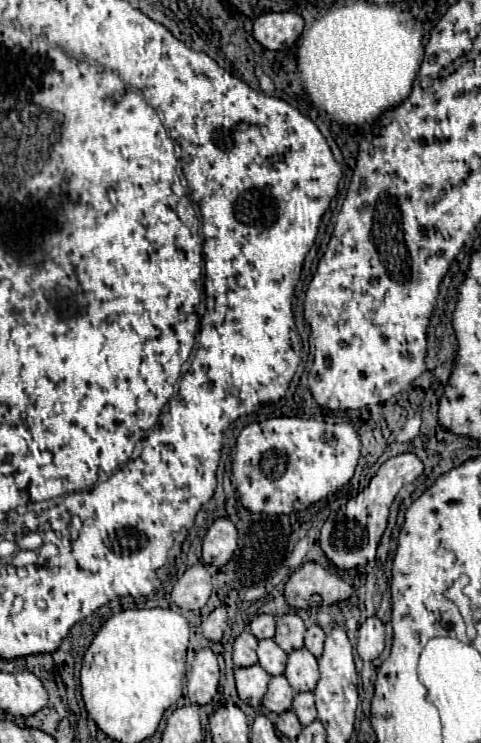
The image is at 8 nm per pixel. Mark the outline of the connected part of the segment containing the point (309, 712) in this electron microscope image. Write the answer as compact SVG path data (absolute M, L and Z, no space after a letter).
M301 692L293 698L293 712L297 714L299 722L303 726L311 724L317 718L317 710L315 710L315 702L313 702L313 692Z

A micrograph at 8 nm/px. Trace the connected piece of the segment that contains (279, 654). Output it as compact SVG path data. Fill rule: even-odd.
M271 638L259 640L257 656L259 656L259 664L267 670L267 674L271 674L271 676L283 674L285 662L287 662L287 654L277 646L275 640L271 640Z

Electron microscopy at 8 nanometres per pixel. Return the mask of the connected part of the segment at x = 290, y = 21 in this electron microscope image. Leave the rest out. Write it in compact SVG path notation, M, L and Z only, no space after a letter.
M267 12L253 22L253 38L267 50L287 50L299 40L303 26L295 12Z

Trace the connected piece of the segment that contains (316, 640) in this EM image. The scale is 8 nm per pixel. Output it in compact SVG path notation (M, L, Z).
M317 624L309 626L307 632L305 632L305 648L311 650L311 654L315 654L319 658L321 652L323 652L323 642L325 642L323 628L317 626Z

